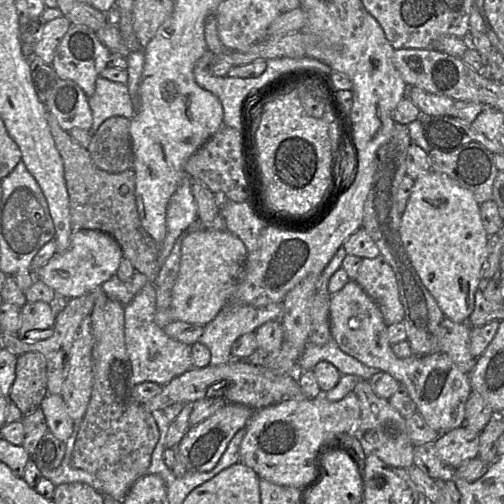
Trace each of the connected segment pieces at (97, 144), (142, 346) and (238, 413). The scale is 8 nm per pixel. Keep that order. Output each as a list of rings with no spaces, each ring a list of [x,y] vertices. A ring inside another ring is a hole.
[[[112,116],[92,134],[86,149],[97,168],[109,173],[133,169],[130,123],[122,116]]]
[[[149,281],[124,308],[124,334],[126,350],[131,363],[133,385],[144,382],[169,384],[191,368],[191,346],[174,340],[166,335],[154,318],[156,313],[156,289]]]
[[[228,402],[212,416],[191,427],[178,444],[184,467],[189,472],[208,472],[212,470],[228,447],[235,434],[245,428],[254,409],[240,403]]]

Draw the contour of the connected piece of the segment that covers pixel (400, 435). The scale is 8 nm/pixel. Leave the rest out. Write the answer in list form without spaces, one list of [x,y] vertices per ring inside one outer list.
[[[361,379],[353,389],[359,399],[361,419],[355,436],[366,455],[374,455],[392,467],[407,468],[414,464],[414,444],[411,442],[406,418],[387,399],[377,396],[368,381]]]

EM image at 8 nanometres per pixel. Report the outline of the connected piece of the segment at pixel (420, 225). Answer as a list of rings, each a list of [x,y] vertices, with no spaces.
[[[430,170],[414,181],[406,208],[400,217],[400,235],[411,264],[444,316],[456,323],[466,323],[474,310],[475,292],[479,289],[489,238],[481,220],[480,204],[473,193],[448,175]]]

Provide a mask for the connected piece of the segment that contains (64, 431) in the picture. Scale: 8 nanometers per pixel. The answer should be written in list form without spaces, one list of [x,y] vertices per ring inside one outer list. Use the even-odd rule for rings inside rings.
[[[48,394],[41,402],[40,409],[44,413],[48,432],[58,440],[65,442],[75,430],[75,423],[69,416],[67,406],[59,395]]]

